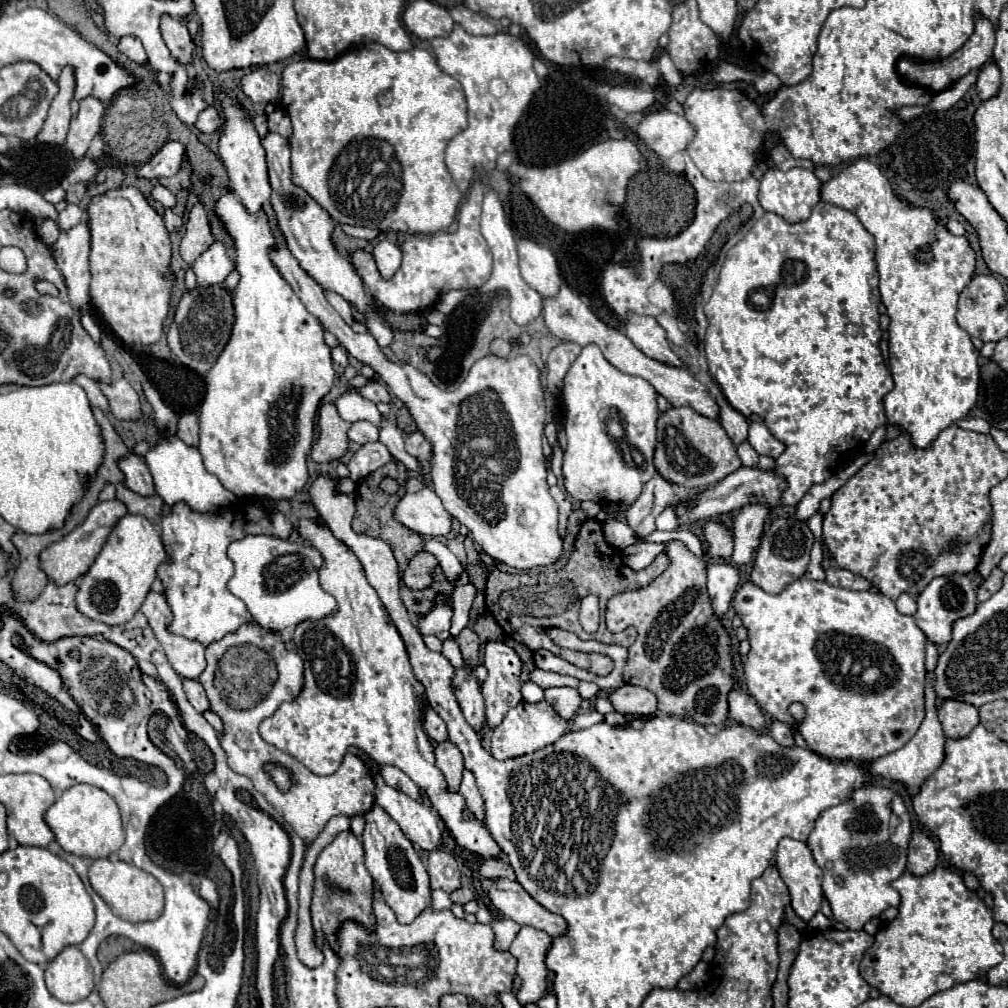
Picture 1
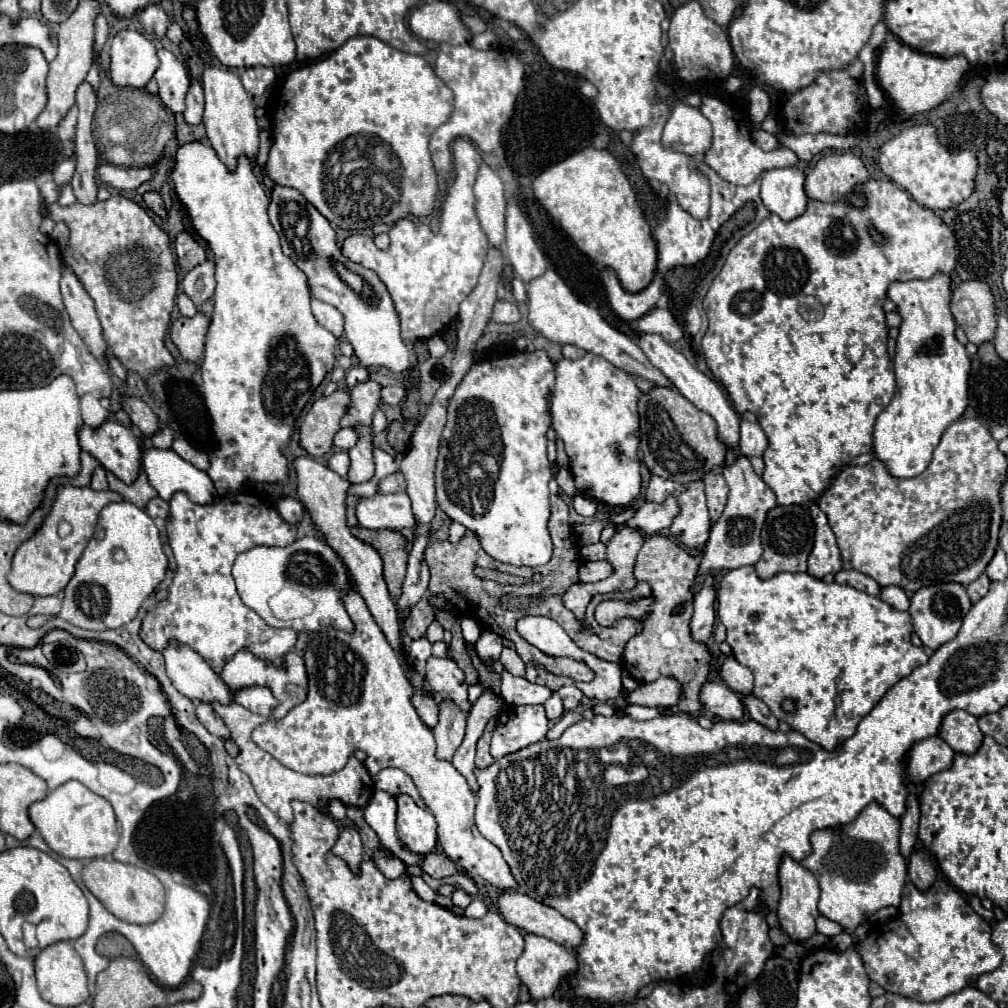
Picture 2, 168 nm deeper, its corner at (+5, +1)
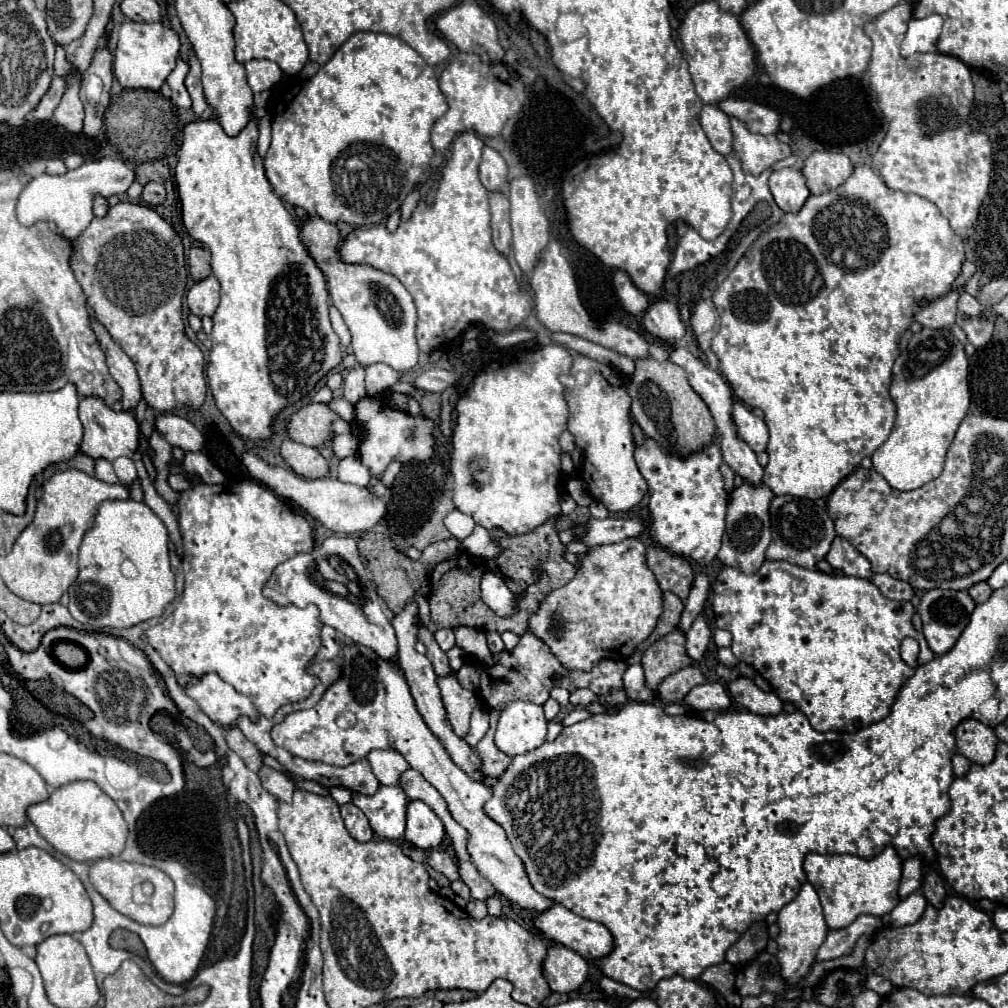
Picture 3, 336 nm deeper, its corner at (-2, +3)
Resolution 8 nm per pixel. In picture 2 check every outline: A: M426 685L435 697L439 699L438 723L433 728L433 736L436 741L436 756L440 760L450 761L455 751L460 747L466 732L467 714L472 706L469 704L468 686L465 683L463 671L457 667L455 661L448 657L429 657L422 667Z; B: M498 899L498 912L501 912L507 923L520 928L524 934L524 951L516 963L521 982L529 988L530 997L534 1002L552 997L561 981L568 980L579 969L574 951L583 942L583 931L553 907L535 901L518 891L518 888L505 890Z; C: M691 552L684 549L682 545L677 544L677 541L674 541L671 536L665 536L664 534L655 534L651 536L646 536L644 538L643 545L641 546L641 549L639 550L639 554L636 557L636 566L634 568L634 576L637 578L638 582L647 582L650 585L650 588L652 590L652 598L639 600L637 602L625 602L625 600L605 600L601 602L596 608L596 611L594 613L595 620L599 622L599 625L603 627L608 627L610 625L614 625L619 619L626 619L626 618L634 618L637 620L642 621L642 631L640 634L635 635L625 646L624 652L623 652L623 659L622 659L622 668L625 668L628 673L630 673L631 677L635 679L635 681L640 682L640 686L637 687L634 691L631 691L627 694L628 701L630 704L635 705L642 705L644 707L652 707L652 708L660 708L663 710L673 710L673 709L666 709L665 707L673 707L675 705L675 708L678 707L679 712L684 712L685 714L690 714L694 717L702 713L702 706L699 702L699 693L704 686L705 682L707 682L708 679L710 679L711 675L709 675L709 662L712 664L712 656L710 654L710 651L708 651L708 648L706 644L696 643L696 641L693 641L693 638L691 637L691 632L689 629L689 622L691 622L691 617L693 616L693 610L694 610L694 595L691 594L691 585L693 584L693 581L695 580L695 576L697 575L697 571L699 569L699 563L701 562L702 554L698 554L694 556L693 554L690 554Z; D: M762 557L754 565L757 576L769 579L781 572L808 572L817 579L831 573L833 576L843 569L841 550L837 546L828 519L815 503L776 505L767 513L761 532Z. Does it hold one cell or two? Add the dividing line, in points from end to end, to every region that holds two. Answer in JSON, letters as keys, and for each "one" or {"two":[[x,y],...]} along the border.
{"A":{"two":[[439,699],[452,700],[467,713]]},"B":{"two":[[524,934],[531,932],[540,936],[546,936],[573,952]]},"C":{"two":[[641,683],[643,681],[652,681],[659,676],[672,676],[681,686],[678,707]]},"D":{"two":[[811,503],[809,510],[815,530],[812,548],[807,558],[808,571]]}}

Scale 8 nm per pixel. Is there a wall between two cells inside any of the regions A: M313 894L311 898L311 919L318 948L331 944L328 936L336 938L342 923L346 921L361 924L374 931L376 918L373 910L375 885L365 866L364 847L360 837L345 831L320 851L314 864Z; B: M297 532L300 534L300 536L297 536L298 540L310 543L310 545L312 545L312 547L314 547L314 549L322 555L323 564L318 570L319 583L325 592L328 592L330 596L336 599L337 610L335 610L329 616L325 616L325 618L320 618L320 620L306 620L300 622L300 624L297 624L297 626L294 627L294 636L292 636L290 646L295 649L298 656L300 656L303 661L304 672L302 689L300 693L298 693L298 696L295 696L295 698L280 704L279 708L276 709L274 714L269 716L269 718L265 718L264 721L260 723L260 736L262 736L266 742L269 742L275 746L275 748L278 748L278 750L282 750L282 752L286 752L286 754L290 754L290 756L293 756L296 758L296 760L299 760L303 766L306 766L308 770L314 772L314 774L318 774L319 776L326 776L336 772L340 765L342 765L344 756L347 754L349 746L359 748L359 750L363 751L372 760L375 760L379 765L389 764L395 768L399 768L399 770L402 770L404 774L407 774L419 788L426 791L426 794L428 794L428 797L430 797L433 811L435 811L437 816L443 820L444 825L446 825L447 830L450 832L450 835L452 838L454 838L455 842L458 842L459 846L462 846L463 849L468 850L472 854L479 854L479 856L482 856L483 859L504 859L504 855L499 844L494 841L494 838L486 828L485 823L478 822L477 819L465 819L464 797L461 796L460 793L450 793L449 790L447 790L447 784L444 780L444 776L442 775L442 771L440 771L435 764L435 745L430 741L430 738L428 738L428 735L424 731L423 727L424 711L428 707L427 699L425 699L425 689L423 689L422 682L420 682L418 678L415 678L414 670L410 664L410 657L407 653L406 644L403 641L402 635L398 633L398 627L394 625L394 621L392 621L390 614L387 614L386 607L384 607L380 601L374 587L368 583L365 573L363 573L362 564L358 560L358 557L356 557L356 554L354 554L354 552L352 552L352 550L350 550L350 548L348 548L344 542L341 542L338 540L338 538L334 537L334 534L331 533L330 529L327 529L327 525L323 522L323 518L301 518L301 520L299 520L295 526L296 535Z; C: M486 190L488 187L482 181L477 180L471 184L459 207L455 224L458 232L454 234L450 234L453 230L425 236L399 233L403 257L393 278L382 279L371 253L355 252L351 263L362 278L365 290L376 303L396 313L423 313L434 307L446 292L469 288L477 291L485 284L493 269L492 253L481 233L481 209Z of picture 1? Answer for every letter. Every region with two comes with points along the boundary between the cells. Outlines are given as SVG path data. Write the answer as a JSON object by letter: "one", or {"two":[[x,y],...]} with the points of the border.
{"A":"one","B":"one","C":"one"}

